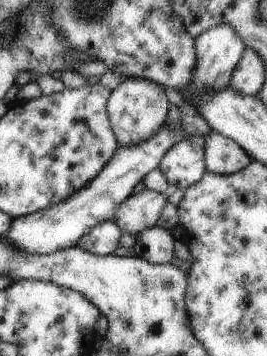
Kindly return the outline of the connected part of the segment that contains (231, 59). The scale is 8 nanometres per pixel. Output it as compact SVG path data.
M227 23L216 24L197 35L194 41L197 67L192 75L194 89L218 91L228 86L244 48L237 30Z

